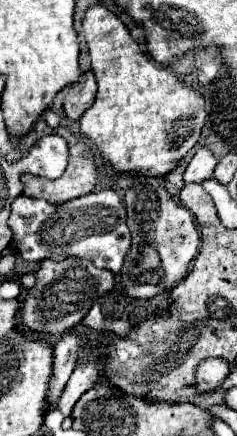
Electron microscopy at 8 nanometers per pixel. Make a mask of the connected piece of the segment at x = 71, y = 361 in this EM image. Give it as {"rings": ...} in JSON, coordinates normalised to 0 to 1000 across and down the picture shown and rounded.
{"rings":[[[270,766],[253,771],[236,798],[228,798],[228,826],[219,826],[219,862],[211,862],[211,881],[203,881],[203,908],[194,908],[194,931],[186,945],[236,940],[245,917],[270,899],[270,885],[321,839],[321,821],[329,821],[329,794],[338,794],[338,775],[321,766]]]}

